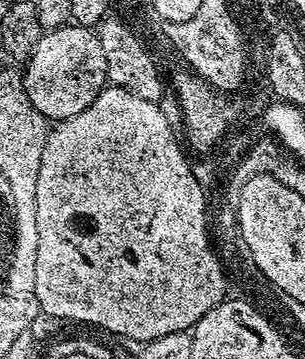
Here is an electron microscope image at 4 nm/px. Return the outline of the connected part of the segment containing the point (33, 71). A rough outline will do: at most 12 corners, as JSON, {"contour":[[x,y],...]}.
{"contour":[[43,32],[24,87],[50,123],[80,115],[106,84],[97,32]]}

